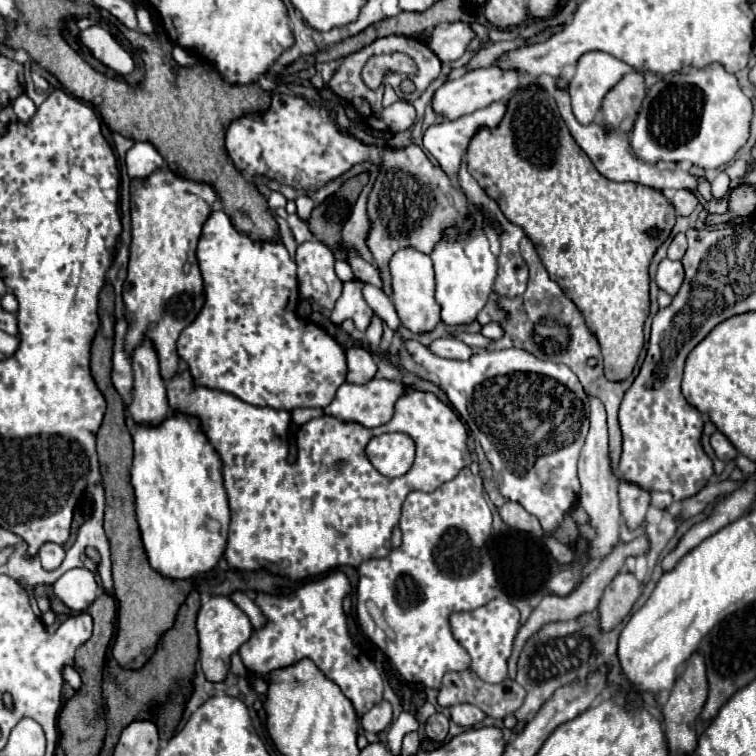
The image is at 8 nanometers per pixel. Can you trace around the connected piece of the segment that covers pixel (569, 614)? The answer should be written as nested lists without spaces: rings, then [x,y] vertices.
[[[639,536],[639,538],[635,538],[633,542],[619,542],[613,550],[611,550],[611,554],[607,556],[607,558],[603,558],[601,560],[601,564],[589,574],[589,576],[585,576],[583,578],[583,582],[579,584],[579,588],[577,590],[573,590],[569,596],[555,596],[555,594],[551,594],[551,596],[545,596],[543,600],[541,600],[541,604],[531,612],[531,618],[521,626],[521,630],[519,630],[519,634],[517,634],[517,638],[515,638],[515,646],[513,646],[511,658],[509,658],[509,678],[515,678],[517,672],[517,658],[519,658],[519,654],[521,654],[521,650],[523,650],[523,646],[525,646],[525,642],[533,636],[533,634],[537,634],[545,624],[549,624],[549,622],[567,622],[567,620],[573,620],[573,618],[579,618],[581,614],[587,614],[587,612],[593,612],[597,606],[599,606],[599,600],[601,600],[601,596],[603,596],[603,590],[605,590],[605,586],[615,578],[615,574],[623,568],[623,562],[625,562],[625,558],[627,556],[639,556],[639,554],[645,554],[647,552],[647,538],[645,536]]]

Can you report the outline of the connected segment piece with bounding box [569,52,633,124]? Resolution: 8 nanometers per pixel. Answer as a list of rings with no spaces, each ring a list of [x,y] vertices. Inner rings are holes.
[[[587,52],[577,62],[577,74],[569,84],[573,114],[581,124],[595,120],[605,94],[633,68],[605,52]]]

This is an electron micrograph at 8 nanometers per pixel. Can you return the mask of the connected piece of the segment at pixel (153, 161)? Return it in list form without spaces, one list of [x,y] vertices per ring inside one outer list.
[[[135,142],[127,152],[127,172],[131,178],[145,178],[163,166],[163,158],[151,142]]]

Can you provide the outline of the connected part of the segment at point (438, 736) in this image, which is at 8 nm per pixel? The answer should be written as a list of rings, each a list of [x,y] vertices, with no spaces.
[[[437,712],[433,714],[431,718],[427,718],[427,724],[425,724],[425,734],[431,738],[431,740],[437,740],[437,742],[443,742],[445,736],[449,732],[449,720]]]

